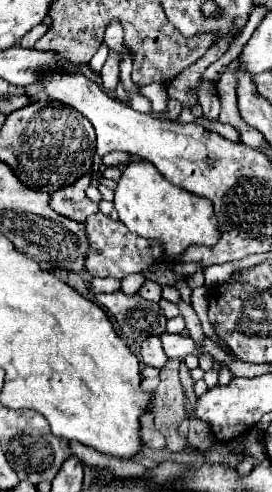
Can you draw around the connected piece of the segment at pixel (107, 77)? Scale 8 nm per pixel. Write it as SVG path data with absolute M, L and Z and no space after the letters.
M110 49L110 55L108 55L108 59L106 59L104 67L102 67L102 73L100 73L100 77L102 77L102 81L104 81L104 87L106 87L106 89L116 89L118 73L120 73L118 63L120 63L120 61L118 61L118 53Z

